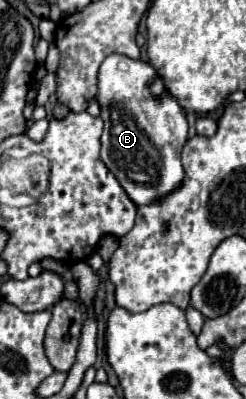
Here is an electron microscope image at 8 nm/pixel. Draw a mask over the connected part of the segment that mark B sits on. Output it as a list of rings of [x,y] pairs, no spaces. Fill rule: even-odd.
[[[118,53],[108,55],[98,71],[96,99],[104,121],[102,161],[134,205],[152,205],[174,193],[184,179],[180,151],[188,139],[188,123],[186,113],[174,97],[168,97],[152,65]]]

